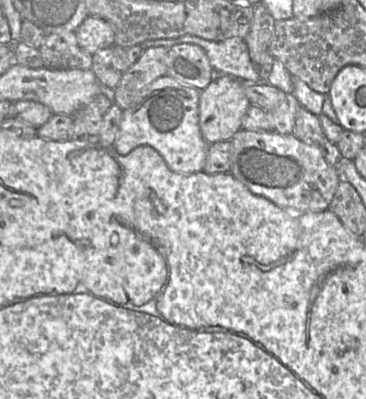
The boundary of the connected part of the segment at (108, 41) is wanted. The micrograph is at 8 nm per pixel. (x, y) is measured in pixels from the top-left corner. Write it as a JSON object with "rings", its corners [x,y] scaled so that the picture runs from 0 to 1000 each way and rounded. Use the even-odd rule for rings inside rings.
{"rings":[[[238,40],[205,83],[219,118],[249,138],[268,125],[314,113],[314,83],[306,63],[262,40]]]}

